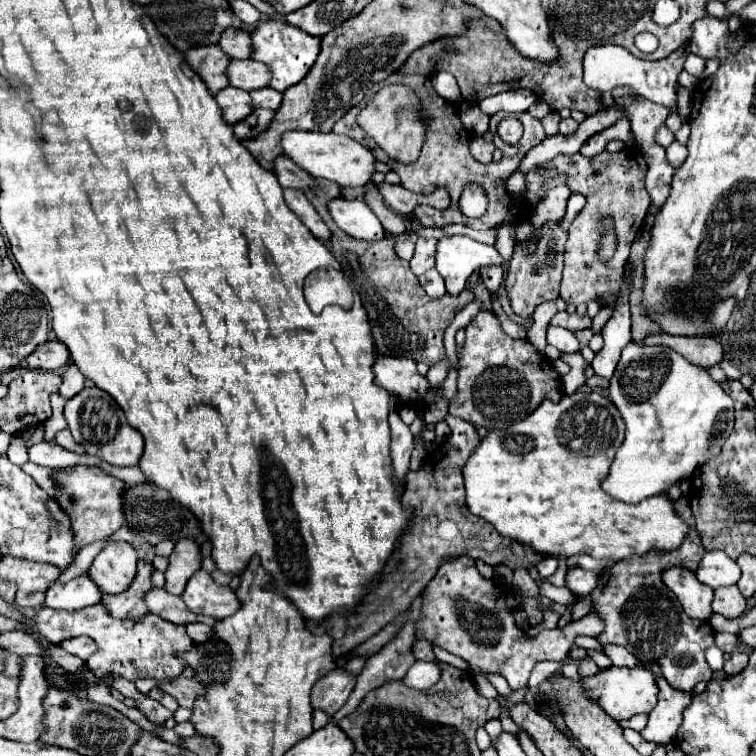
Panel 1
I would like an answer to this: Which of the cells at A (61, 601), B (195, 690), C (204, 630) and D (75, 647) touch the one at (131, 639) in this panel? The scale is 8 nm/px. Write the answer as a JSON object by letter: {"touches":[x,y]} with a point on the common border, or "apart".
{"A":{"touches":[71,610]},"B":{"touches":[168,679]},"C":{"touches":[188,635]},"D":{"touches":[90,638]}}

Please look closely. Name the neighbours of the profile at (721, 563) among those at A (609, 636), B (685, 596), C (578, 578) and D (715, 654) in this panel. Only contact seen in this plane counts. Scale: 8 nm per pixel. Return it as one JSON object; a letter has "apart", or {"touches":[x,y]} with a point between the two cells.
{"A":{"touches":[700,561]},"B":{"touches":[701,582]},"C":"apart","D":"apart"}

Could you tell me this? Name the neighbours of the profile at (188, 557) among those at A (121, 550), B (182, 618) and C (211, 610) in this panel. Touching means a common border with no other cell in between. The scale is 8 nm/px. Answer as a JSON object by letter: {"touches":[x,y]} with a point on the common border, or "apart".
{"A":"apart","B":{"touches":[170,593]},"C":{"touches":[188,580]}}

